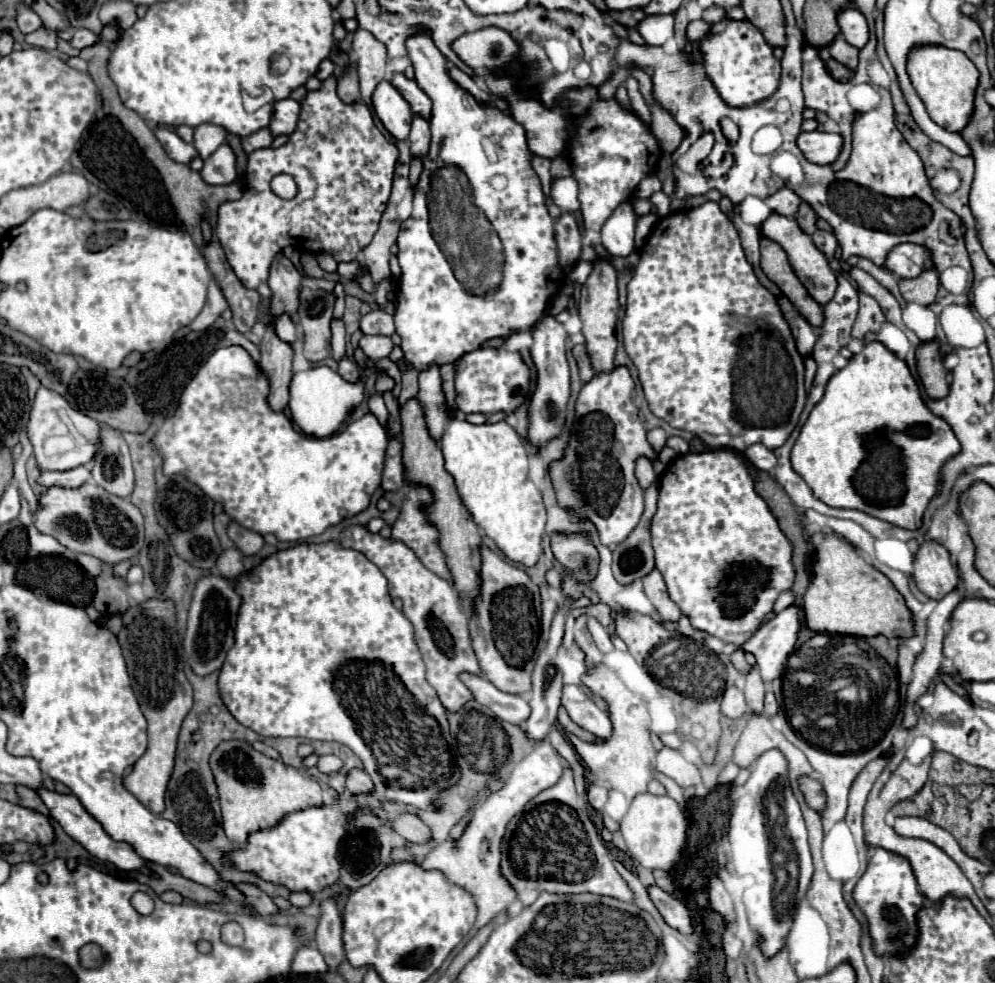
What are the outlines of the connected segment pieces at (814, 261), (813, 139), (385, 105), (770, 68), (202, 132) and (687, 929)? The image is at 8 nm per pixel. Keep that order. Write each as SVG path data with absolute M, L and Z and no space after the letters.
M771 213L771 217L769 217L769 219L763 223L763 227L761 227L761 235L773 239L775 243L779 243L779 245L783 247L783 251L787 253L787 259L789 259L793 271L795 271L795 275L797 275L799 281L805 285L807 293L809 293L819 305L827 305L827 303L833 299L835 289L837 289L835 273L831 271L831 267L829 267L825 255L813 245L811 237L805 235L805 233L799 229L799 225L797 225L795 219L789 219L789 217L781 217L781 215L777 215L777 213Z
M823 131L799 133L797 147L801 149L807 161L817 165L831 165L841 151L841 135Z
M381 81L373 93L373 109L385 129L395 137L395 139L407 139L413 113L409 103L401 97L401 93L389 83Z
M729 21L723 33L709 31L701 41L705 69L721 97L733 107L749 107L775 93L781 77L781 63L773 57L771 45L749 21Z
M199 125L195 127L195 133L193 133L193 147L197 151L197 155L201 159L207 159L219 145L225 143L225 129L217 127L217 125Z
M657 885L647 887L647 893L649 893L653 905L657 907L657 911L661 913L663 921L665 921L669 927L681 931L683 935L695 933L695 927L693 927L693 915L691 915L691 911L687 909L687 905L685 905L683 899L665 893L665 891L659 889Z

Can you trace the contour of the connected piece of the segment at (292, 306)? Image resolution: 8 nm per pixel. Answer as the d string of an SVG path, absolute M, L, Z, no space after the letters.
M279 253L269 269L269 289L271 289L271 301L269 301L269 315L279 317L281 313L289 315L291 319L297 313L299 305L299 289L301 289L303 275L295 269L295 265Z

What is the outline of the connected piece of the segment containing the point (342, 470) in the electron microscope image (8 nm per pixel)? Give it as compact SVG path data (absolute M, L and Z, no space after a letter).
M239 345L215 349L183 387L175 413L151 439L163 459L163 473L179 473L193 481L193 485L215 503L221 503L223 511L245 529L259 535L273 533L277 541L287 543L321 535L327 527L367 509L371 495L381 485L387 449L385 427L377 417L367 413L329 437L309 437L293 429L285 411L273 411L267 397L269 377L245 349Z

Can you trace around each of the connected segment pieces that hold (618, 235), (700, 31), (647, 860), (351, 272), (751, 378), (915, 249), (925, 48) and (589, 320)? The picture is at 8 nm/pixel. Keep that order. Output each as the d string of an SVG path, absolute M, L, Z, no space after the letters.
M625 201L621 203L613 215L605 221L601 229L603 249L613 257L627 257L633 251L633 235L635 235L635 213L633 207Z
M703 19L691 21L689 27L687 27L687 39L689 39L689 41L697 41L697 39L701 39L711 27L713 27L713 23L707 23L707 21L703 21Z
M651 793L637 795L629 807L629 813L621 821L621 833L623 833L631 859L651 871L653 869L663 869L663 871L673 869L681 851L687 845L685 831L687 831L687 823L685 823L683 811L679 803L671 799L669 795L661 795L661 797L651 795Z
M357 261L341 263L339 269L337 269L337 273L339 273L341 277L345 277L345 279L355 279L355 277L359 275L359 265L357 265Z
M707 201L707 203L703 203L695 209L675 211L675 213L671 213L671 215L667 215L667 217L663 217L655 223L655 229L651 231L649 239L643 245L641 259L639 259L639 265L635 269L635 275L627 285L627 309L625 309L625 319L623 319L623 343L625 343L627 355L631 357L631 361L637 367L639 381L641 381L647 405L653 411L653 415L661 417L671 427L691 431L702 441L705 441L708 447L725 447L725 449L733 449L733 451L743 453L749 445L763 443L767 449L773 451L789 439L789 435L793 433L793 429L799 423L799 415L803 411L805 397L807 397L805 381L803 381L803 375L805 375L803 357L797 353L795 339L791 335L791 329L789 329L785 317L781 315L781 309L779 309L775 297L759 283L759 279L753 273L753 267L747 263L737 229L733 227L731 219L719 209L719 205L715 201Z
M901 243L897 249L889 251L889 257L885 259L885 269L895 273L901 279L913 279L925 271L925 263L929 267L931 257L925 247L913 245L913 243Z
M917 45L917 49L909 53L909 79L913 81L913 87L921 97L929 117L937 125L949 131L961 131L967 125L973 113L979 71L965 53L943 45Z
M601 259L591 275L587 277L581 297L579 297L579 319L583 323L583 335L585 335L585 347L587 353L593 361L593 369L597 373L609 373L613 371L613 357L617 349L617 337L615 337L615 325L617 325L617 309L619 309L619 299L617 299L617 275L615 269L609 261Z

